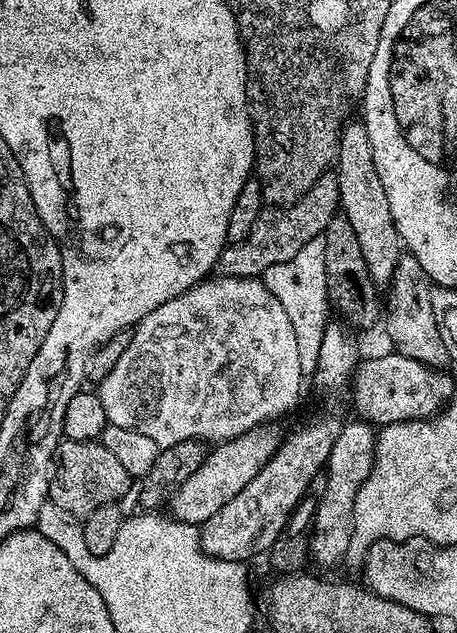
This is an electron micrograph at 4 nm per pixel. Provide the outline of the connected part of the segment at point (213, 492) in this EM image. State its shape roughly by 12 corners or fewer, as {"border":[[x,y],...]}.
{"border":[[265,425],[215,444],[170,500],[171,518],[210,521],[280,448]]}

